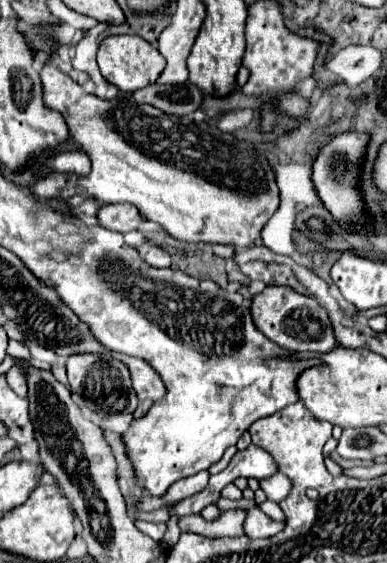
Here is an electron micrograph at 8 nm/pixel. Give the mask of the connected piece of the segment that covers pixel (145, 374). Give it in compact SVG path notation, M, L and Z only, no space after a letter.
M113 354L117 356L121 362L125 362L131 370L131 380L133 380L133 388L139 396L139 400L153 400L153 402L161 402L165 398L165 384L161 380L161 376L157 376L157 372L139 358L133 356L125 356L125 354Z

